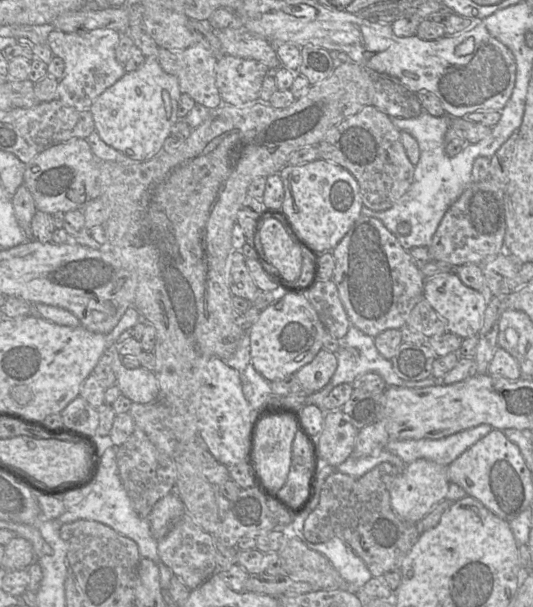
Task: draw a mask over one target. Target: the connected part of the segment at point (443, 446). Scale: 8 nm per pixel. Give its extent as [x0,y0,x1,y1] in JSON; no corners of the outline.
[386,424,492,467]

